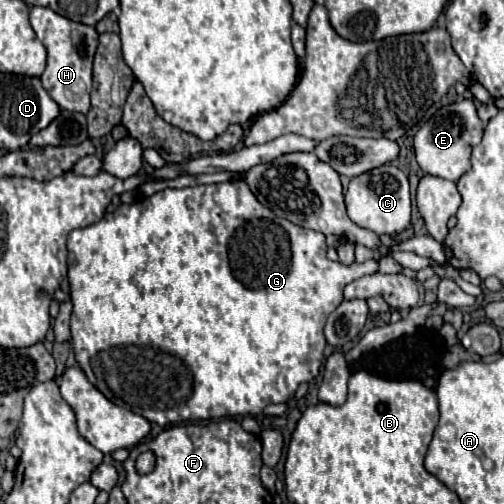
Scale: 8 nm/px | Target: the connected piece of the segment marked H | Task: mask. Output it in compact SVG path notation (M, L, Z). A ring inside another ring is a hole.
M30 8L30 24L38 40L48 50L48 64L40 76L42 86L52 96L52 100L70 112L86 114L90 110L90 88L92 88L92 60L98 48L98 32L94 26L76 24L50 8Z

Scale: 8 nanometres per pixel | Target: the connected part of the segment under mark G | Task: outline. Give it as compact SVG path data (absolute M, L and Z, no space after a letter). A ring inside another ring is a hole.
M232 178L230 182L192 186L172 190L166 188L152 196L140 198L132 204L122 204L112 214L106 214L100 222L72 230L68 236L68 280L70 298L74 304L70 332L72 346L78 366L84 370L88 380L116 406L132 410L158 426L172 426L192 420L212 420L212 418L234 418L234 416L258 416L268 404L282 404L294 396L302 382L310 382L318 376L324 360L324 324L326 318L342 302L342 288L352 280L374 274L378 260L352 262L350 266L332 262L326 256L324 234L292 224L286 218L276 216L270 208L262 206L242 178Z

